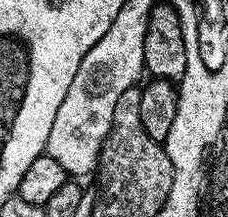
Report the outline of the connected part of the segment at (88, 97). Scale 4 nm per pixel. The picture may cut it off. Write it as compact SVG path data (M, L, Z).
M112 23L111 28L87 52L87 56L81 58L79 72L73 74L71 88L67 88L67 96L63 96L63 104L59 104L59 112L55 112L55 124L51 124L51 136L47 136L45 153L49 154L59 165L65 169L66 175L85 174L88 170L96 171L101 157L101 145L105 143L107 132L111 128L111 120L115 112L115 104L123 92L127 92L129 86L117 86L117 92L113 88L97 88L101 74L105 74L105 68L111 62L111 56L121 48L121 42L115 38L123 38L125 30L123 26Z

